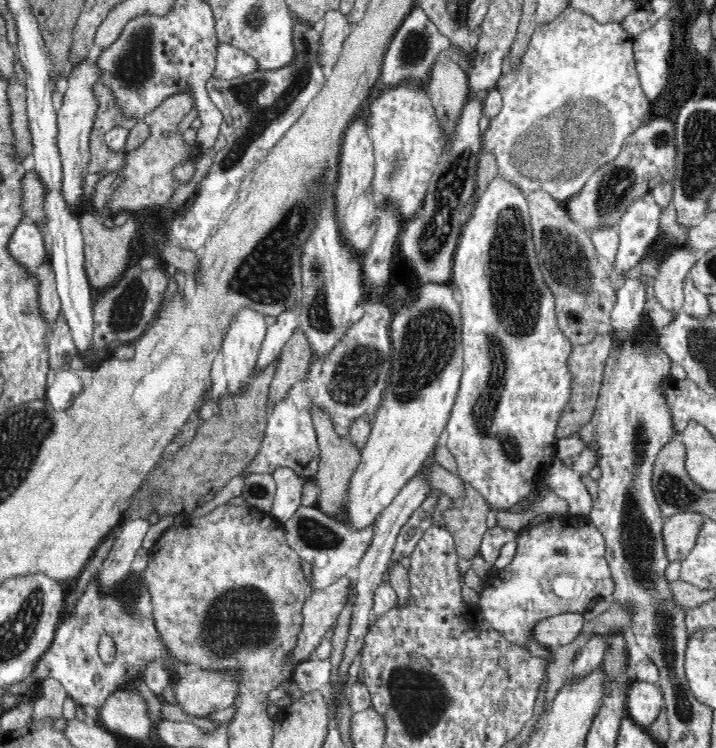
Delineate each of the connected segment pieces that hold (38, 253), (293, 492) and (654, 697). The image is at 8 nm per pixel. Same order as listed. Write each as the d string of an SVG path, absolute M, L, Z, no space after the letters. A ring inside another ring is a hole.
M20 222L12 234L9 250L16 259L24 263L24 266L30 266L32 270L42 272L49 258L45 230L40 231L32 222Z
M285 466L276 468L272 475L277 489L270 513L279 522L285 523L296 514L296 510L301 506L300 497L305 480L296 476L291 468Z
M634 680L628 691L627 713L638 726L650 726L662 711L663 690L659 684Z

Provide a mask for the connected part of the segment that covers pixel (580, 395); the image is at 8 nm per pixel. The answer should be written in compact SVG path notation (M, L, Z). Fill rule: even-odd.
M598 334L594 340L588 344L579 344L572 346L572 354L570 354L569 368L572 373L570 380L570 400L564 406L564 412L558 420L558 428L556 428L556 440L558 438L570 438L572 434L577 434L581 426L588 424L594 416L599 390L603 379L604 368L611 349L610 334Z

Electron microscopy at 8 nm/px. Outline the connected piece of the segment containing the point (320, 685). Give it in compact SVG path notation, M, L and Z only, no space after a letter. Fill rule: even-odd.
M309 658L300 663L300 666L293 670L292 681L296 682L297 688L302 690L302 694L312 692L312 690L324 691L329 684L331 677L331 659Z

